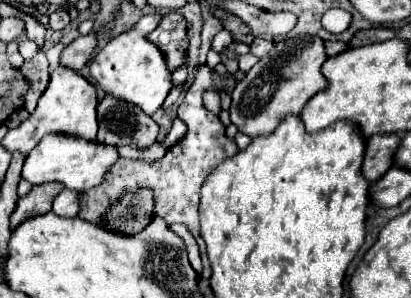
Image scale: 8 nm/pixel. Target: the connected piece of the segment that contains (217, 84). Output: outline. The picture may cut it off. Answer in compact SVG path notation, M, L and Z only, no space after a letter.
M208 64L198 66L194 82L188 86L188 100L184 100L178 106L178 118L187 125L186 136L169 149L160 160L156 162L144 162L144 160L130 160L130 158L120 158L116 164L110 166L106 178L102 184L94 186L94 190L82 192L80 194L80 218L98 222L100 214L124 194L124 190L136 190L142 186L148 186L154 190L156 198L156 216L162 216L168 224L182 222L188 226L188 230L194 234L200 254L202 254L202 272L200 278L206 280L210 278L210 262L206 256L206 246L204 240L200 238L200 224L198 224L198 202L200 202L200 188L206 180L206 176L226 158L232 158L236 154L236 142L230 140L224 132L224 124L220 122L218 116L214 116L210 110L204 108L202 94L206 90L234 90L238 80L234 76L220 76L216 70L212 70Z

